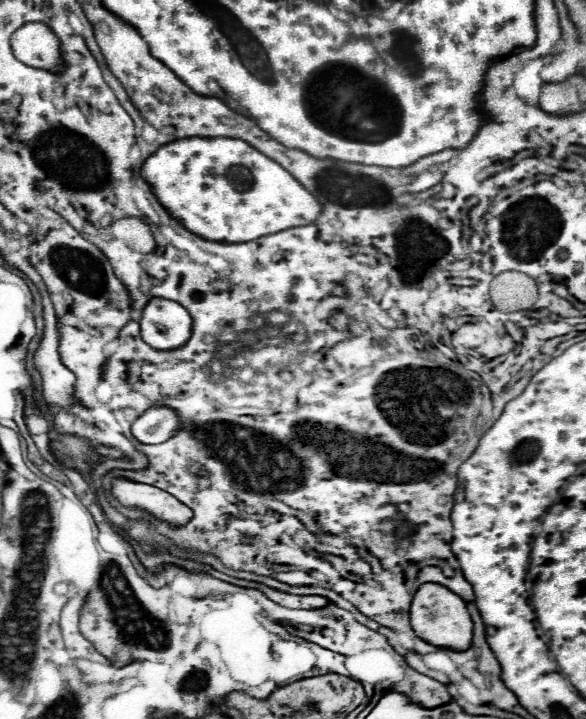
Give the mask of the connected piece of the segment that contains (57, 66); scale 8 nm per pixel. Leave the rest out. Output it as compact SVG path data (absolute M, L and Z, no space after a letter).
M28 22L12 34L12 52L26 66L46 72L64 70L60 40L48 24Z

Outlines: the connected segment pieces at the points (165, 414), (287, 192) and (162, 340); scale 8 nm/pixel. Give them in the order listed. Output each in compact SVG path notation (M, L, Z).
M150 408L132 424L132 434L142 444L160 444L176 434L180 422L170 408Z
M184 138L170 142L160 146L144 162L140 174L152 186L154 196L170 216L180 220L192 234L212 242L252 242L286 228L312 224L322 212L320 202L288 170L236 138Z
M150 298L140 314L140 336L156 350L184 346L190 336L192 318L184 306L166 298Z

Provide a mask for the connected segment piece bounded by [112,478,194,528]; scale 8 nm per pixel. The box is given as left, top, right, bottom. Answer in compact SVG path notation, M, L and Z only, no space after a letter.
M114 478L112 482L112 496L128 508L140 508L152 514L154 518L170 524L172 528L186 526L194 512L186 504L182 504L170 492L164 492L152 484L134 482L128 478Z

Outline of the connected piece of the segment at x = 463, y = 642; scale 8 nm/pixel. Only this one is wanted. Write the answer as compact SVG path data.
M422 584L418 588L410 608L410 624L418 638L436 648L464 652L472 646L472 618L464 600L440 584Z

